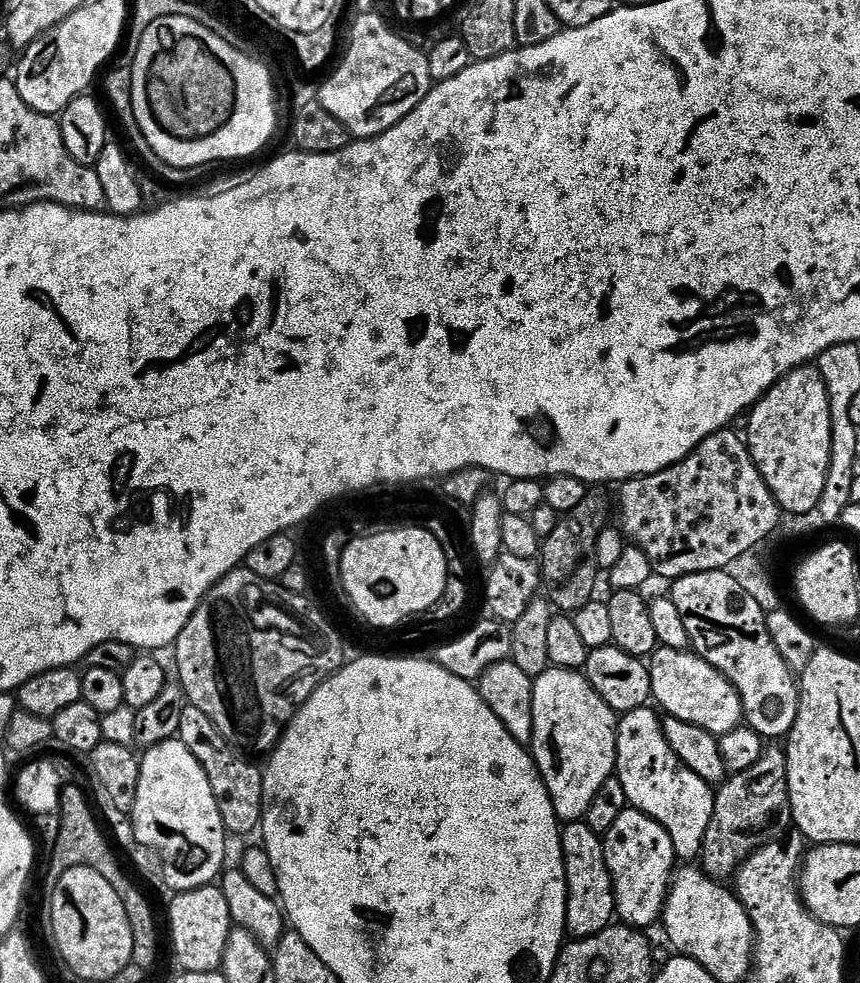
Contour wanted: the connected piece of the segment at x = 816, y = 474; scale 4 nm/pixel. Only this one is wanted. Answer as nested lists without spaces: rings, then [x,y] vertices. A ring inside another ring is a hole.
[[[801,366],[787,372],[756,401],[747,416],[748,457],[752,459],[758,474],[762,474],[776,501],[782,503],[783,500],[788,500],[788,504],[804,504],[804,500],[817,501],[825,484],[825,471],[829,466],[832,446],[831,402],[828,400],[827,386],[824,385],[817,369],[812,366]],[[780,464],[788,464],[788,468],[780,472]]]

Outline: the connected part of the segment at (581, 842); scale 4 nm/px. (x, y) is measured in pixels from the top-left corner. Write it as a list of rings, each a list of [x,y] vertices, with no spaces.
[[[568,822],[560,833],[560,849],[564,855],[564,882],[567,889],[564,927],[569,937],[586,940],[596,936],[614,920],[616,903],[612,894],[612,878],[604,862],[601,837],[584,822]]]

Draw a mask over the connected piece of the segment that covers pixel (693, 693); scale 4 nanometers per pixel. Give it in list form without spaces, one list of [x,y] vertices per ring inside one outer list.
[[[657,647],[650,657],[648,677],[652,683],[652,700],[661,709],[664,707],[663,711],[667,715],[682,718],[682,722],[690,722],[702,730],[711,732],[717,738],[725,736],[730,730],[741,727],[744,711],[740,705],[739,691],[715,666],[703,660],[701,656],[697,656],[695,652],[684,648]]]

